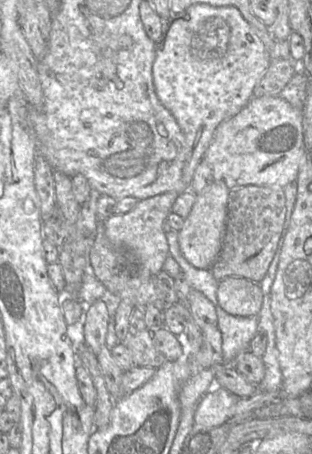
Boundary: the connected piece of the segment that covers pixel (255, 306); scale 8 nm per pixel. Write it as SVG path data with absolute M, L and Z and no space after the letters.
M237 276L221 280L217 289L219 306L232 316L257 316L263 303L259 284Z

